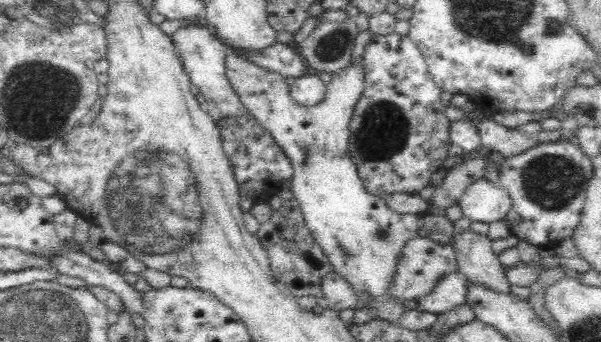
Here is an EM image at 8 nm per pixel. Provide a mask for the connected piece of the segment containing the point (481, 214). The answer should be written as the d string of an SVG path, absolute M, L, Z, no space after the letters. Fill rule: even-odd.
M479 179L470 184L458 202L463 216L472 222L495 222L506 218L511 199L495 179Z

